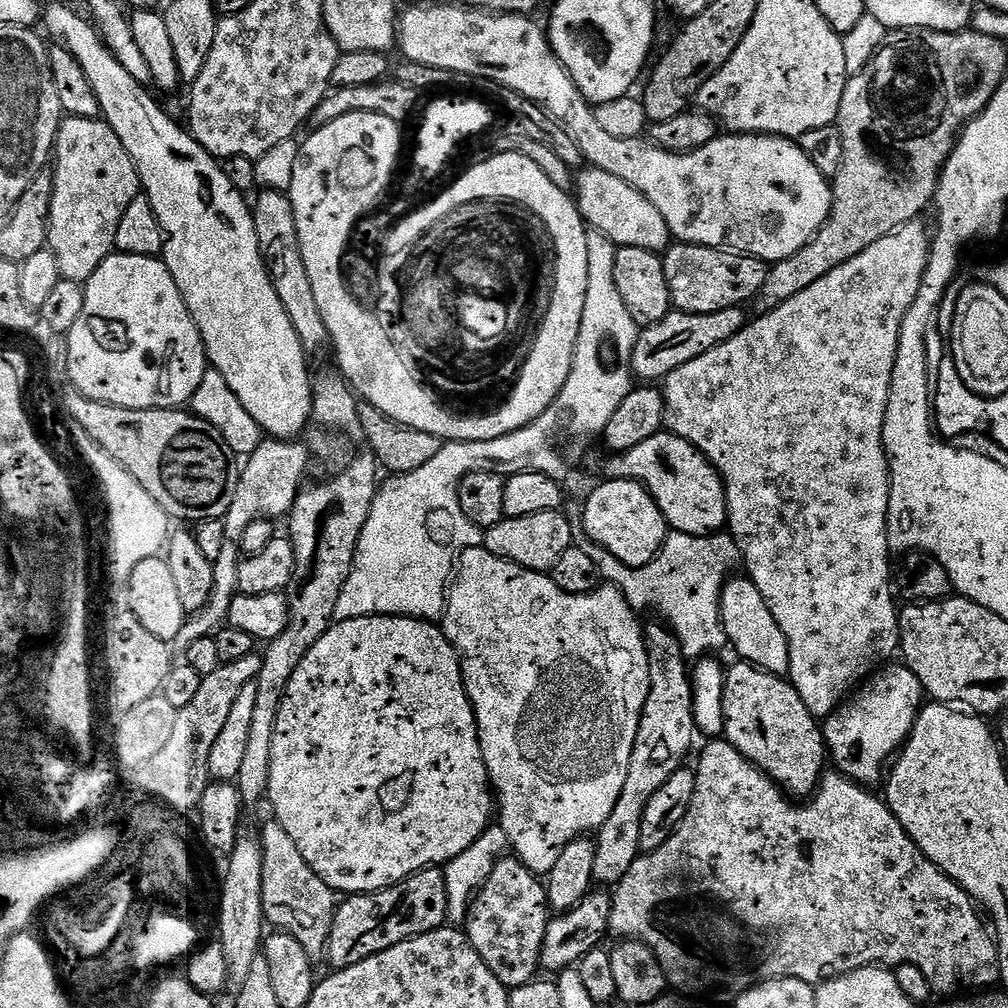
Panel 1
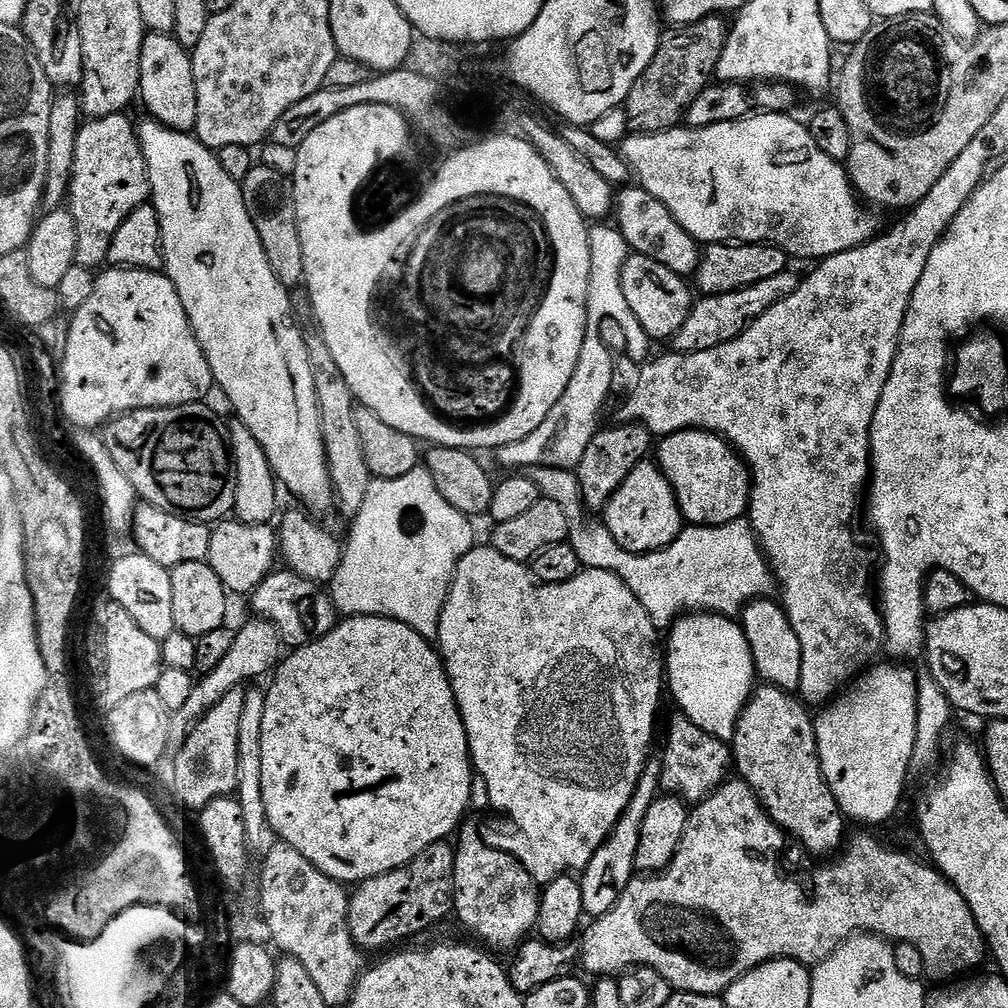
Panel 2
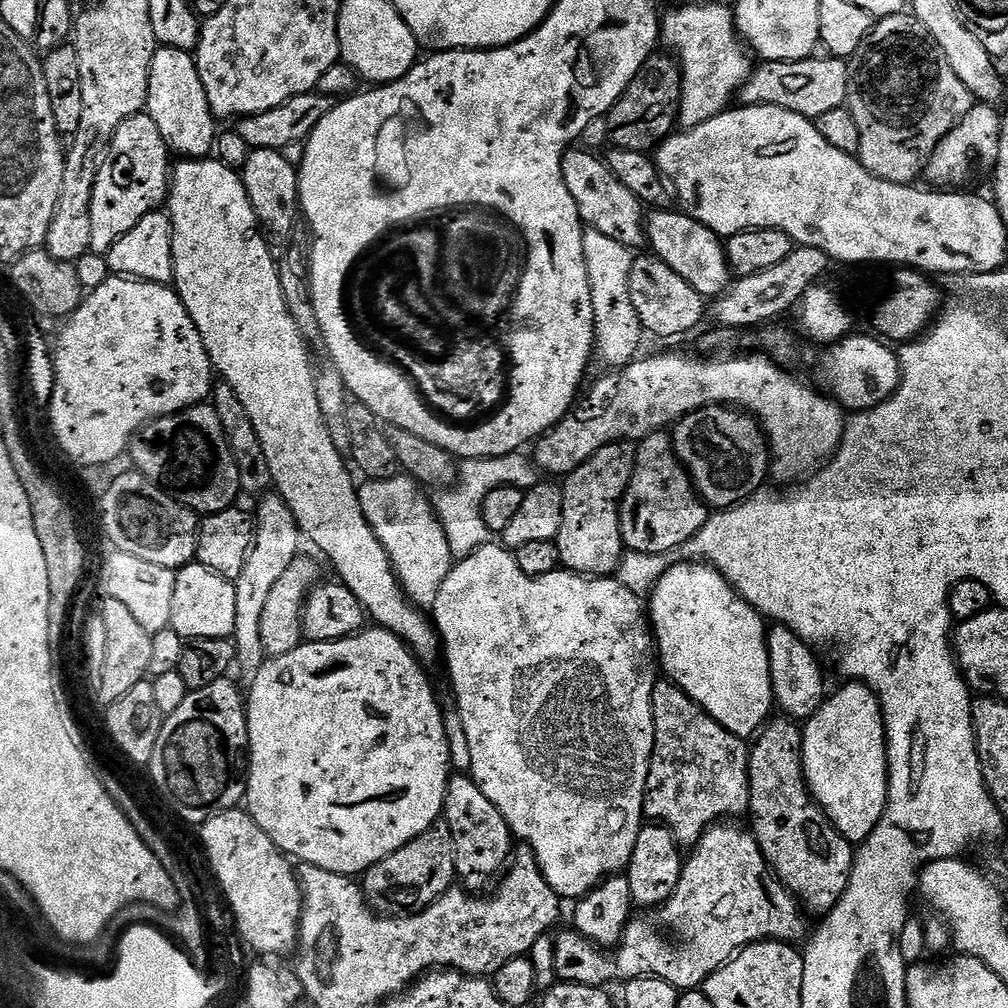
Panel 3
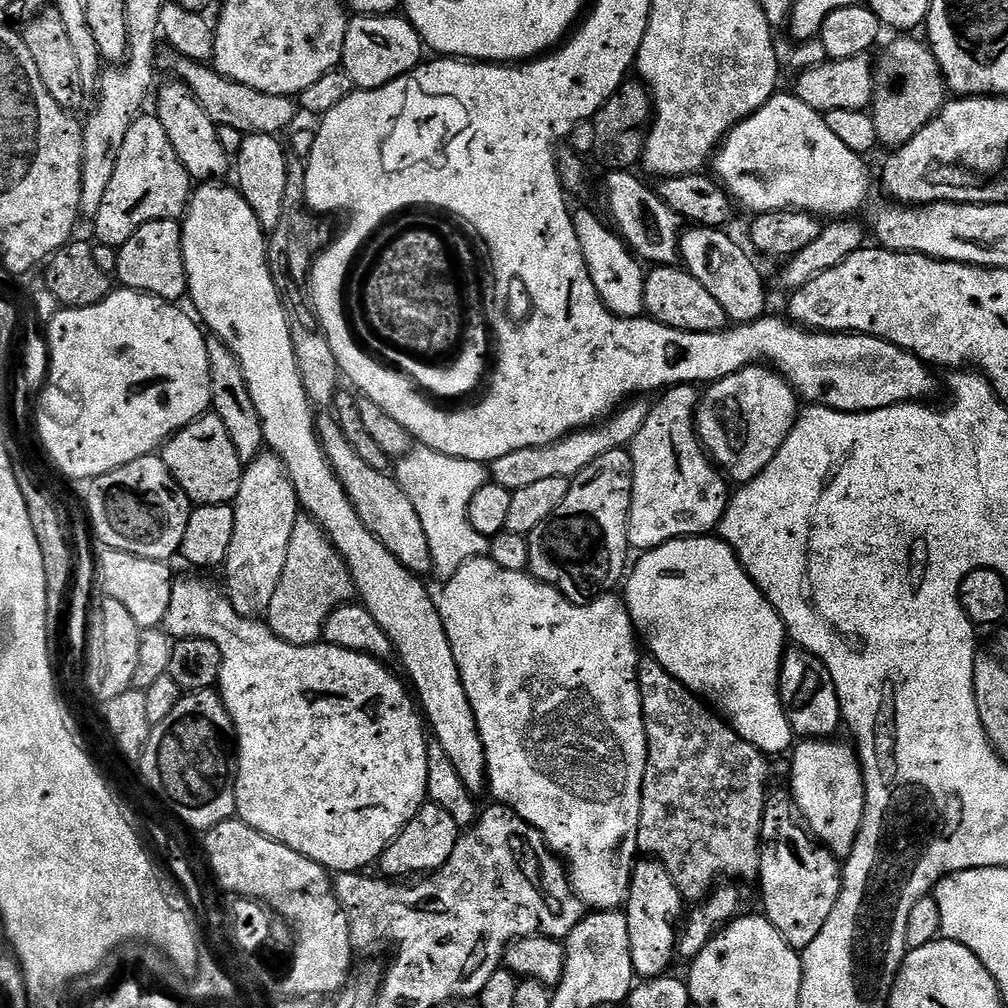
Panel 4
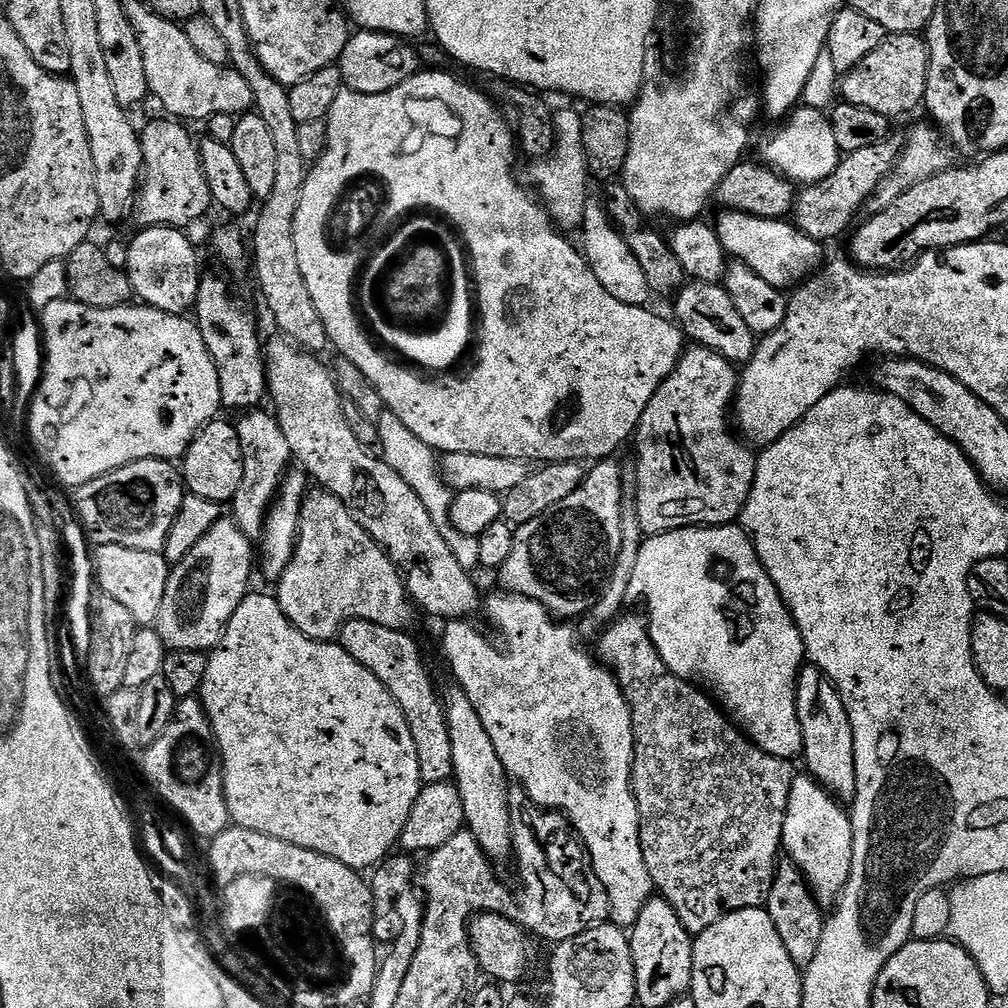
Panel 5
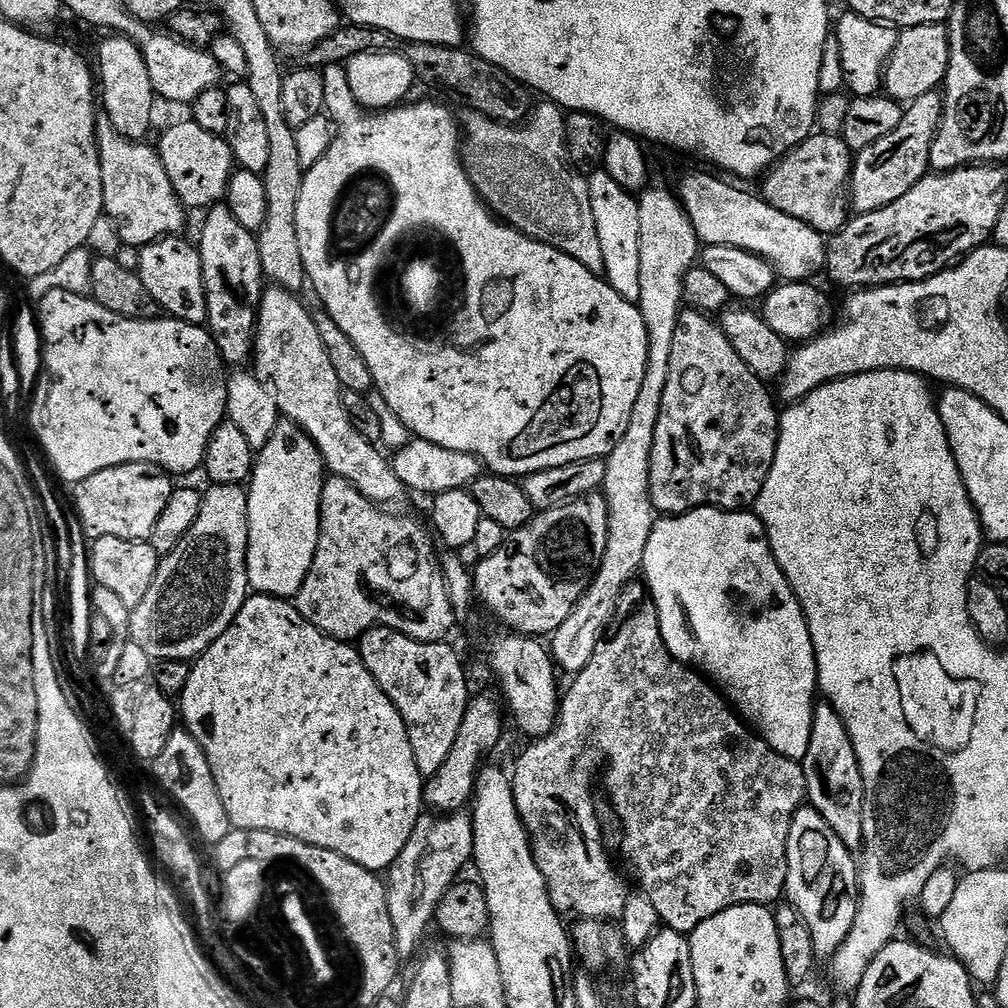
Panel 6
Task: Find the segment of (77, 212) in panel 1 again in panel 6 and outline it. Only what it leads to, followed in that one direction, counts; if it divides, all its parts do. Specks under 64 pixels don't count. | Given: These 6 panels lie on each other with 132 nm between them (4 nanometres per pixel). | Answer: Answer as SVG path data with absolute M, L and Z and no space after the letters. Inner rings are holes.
M185 118L181 124L172 124L161 134L158 151L162 166L166 166L166 174L170 174L176 197L183 202L185 209L207 210L227 197L234 161L232 147L224 136L210 134L210 130L202 130L195 120Z

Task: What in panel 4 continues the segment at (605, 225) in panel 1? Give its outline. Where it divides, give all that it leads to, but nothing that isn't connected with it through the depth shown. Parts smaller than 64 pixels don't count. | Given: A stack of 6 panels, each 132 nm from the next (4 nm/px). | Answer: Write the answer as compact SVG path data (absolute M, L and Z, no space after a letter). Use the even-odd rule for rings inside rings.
M689 227L680 238L679 259L686 271L698 278L698 282L702 282L710 294L714 294L718 306L726 310L733 325L749 324L751 320L765 315L764 303L768 296L764 293L764 280L755 262L726 233L718 228Z

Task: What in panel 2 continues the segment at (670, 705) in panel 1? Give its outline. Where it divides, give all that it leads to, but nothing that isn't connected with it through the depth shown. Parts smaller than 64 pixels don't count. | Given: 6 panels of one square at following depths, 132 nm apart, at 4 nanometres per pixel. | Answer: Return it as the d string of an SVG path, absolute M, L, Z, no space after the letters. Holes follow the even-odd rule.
M649 759L622 818L618 818L618 822L606 838L606 842L602 842L602 846L594 854L594 858L590 858L588 865L582 869L579 882L582 886L582 906L585 917L595 918L606 914L606 910L610 910L614 906L614 902L618 902L618 898L622 898L622 890L626 890L626 886L633 880L636 872L638 838L642 834L642 822L661 791L661 767L662 764L659 759Z

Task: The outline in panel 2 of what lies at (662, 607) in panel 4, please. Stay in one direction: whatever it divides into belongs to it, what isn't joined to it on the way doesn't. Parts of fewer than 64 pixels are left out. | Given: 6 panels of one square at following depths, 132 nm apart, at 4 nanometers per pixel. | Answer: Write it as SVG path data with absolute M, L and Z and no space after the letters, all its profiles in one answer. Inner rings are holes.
M694 612L681 615L667 636L666 688L676 699L680 707L677 709L706 734L731 742L740 712L752 697L758 680L744 629L735 619L727 616Z

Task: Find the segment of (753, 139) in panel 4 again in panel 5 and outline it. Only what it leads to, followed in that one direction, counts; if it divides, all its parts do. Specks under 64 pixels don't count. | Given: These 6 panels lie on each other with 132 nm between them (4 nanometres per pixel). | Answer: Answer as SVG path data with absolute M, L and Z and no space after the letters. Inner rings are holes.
M800 106L781 124L784 125L764 144L763 163L796 186L811 186L831 176L840 165L842 153L838 142L834 142L829 117L818 109Z

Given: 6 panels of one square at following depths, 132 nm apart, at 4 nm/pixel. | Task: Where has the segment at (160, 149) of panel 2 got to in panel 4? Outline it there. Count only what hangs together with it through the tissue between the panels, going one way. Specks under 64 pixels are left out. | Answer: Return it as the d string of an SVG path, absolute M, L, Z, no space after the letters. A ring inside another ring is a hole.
M224 182L201 183L193 191L192 199L188 201L188 211L182 217L182 254L188 279L187 299L192 300L196 307L195 315L202 321L203 327L215 339L224 343L234 354L234 358L238 358L238 366L242 366L246 386L250 386L250 398L254 398L258 418L262 418L265 445L275 452L276 457L286 466L290 482L300 499L301 509L328 534L329 540L346 562L359 603L376 619L378 626L382 626L382 630L390 638L395 655L400 655L400 660L408 671L407 679L410 681L411 691L418 701L418 707L431 735L440 743L442 750L446 750L450 762L454 762L454 770L458 770L462 782L466 782L466 790L474 794L480 794L480 791L483 793L488 782L486 750L478 734L474 706L470 706L470 698L466 698L466 686L462 686L462 674L458 670L458 662L454 662L454 650L450 650L450 638L446 638L446 626L442 626L440 605L434 599L433 593L431 596L427 586L420 581L423 579L417 573L406 570L406 566L402 566L402 562L398 562L398 558L394 558L394 554L390 554L390 550L386 550L386 546L382 546L382 542L378 542L378 538L374 538L374 534L366 530L342 482L338 482L316 434L317 417L312 416L314 405L304 389L302 374L298 370L294 354L290 313L268 269L266 230L258 222L254 210L250 210L250 202L246 202L243 194L235 187L227 188L226 185Z

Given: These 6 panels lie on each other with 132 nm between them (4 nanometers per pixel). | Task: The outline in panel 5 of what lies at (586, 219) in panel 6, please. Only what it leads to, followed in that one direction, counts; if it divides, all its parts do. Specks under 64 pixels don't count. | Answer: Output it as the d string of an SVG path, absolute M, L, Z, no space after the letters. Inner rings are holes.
M572 108L557 109L555 118L555 146L548 157L537 159L530 172L532 180L540 192L545 211L549 212L561 229L576 228L583 225L585 210L589 205L588 184L590 178L588 161L582 146L583 115Z

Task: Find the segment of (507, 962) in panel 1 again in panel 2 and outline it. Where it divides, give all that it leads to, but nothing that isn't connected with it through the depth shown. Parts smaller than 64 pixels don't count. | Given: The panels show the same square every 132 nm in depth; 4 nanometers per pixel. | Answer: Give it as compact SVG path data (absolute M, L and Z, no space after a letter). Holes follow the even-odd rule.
M471 822L460 825L454 847L456 857L452 906L455 919L460 919L461 926L476 939L473 941L489 953L515 953L536 927L541 889L519 855L499 852L494 845L487 844Z

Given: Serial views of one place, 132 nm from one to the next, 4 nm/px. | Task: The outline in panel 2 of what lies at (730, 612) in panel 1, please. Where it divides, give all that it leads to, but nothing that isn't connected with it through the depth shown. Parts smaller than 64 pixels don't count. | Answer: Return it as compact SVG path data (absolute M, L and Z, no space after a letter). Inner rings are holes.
M757 598L745 604L738 623L744 629L744 638L750 648L757 677L765 685L796 694L800 691L802 678L802 648L783 607L770 601L768 598Z

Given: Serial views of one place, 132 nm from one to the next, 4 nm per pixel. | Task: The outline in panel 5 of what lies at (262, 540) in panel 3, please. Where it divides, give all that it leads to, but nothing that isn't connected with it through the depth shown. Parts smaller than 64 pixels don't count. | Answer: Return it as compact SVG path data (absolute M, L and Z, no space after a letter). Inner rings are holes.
M248 410L243 413L241 420L235 421L238 430L238 438L242 442L242 454L244 455L244 469L242 470L242 486L238 486L238 494L230 502L231 519L235 520L240 529L245 534L253 538L259 537L266 527L266 521L272 507L276 502L277 496L280 495L280 485L283 484L285 476L290 471L290 465L294 457L290 450L290 442L286 440L286 434L282 434L282 426L279 419L271 411L265 410Z

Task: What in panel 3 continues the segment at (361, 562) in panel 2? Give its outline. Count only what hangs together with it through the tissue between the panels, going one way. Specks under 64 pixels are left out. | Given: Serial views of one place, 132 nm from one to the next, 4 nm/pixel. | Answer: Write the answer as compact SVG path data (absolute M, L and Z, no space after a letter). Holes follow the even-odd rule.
M398 474L389 480L365 479L363 483L358 488L360 505L382 542L404 593L417 608L431 609L454 563L444 528L434 518L433 501L424 497L425 489L407 474Z

